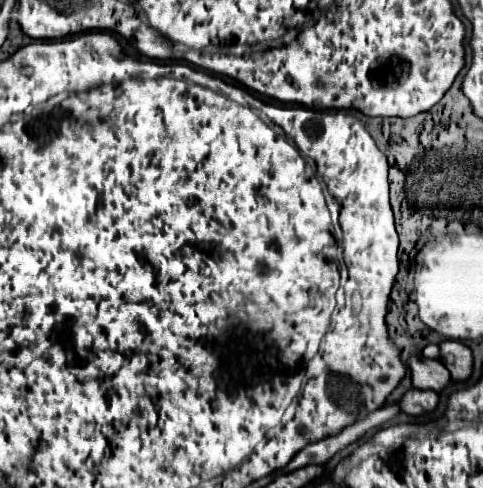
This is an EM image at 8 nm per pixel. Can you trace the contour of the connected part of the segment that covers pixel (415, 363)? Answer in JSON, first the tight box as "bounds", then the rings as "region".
{"bounds":[408,355,450,393],"region":[[[412,355],[408,359],[410,373],[412,373],[412,385],[418,389],[434,389],[436,393],[442,393],[450,385],[450,373],[440,361],[422,359],[420,355]]]}

